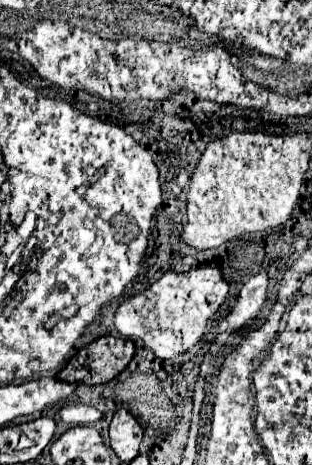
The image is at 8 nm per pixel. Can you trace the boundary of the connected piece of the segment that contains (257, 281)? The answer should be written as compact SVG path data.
M260 271L258 275L250 277L244 283L244 287L240 289L236 305L232 307L232 311L220 321L220 325L218 325L220 333L240 331L238 329L238 321L242 321L242 327L248 321L252 321L258 315L258 311L260 311L260 307L262 307L262 303L266 299L266 289L268 289L268 275L266 275L266 271Z

